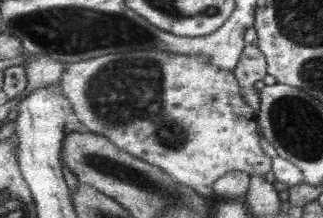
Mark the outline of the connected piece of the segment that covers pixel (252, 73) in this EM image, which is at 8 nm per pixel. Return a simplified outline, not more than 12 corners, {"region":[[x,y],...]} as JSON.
{"region":[[245,31],[245,50],[238,55],[234,80],[247,104],[258,110],[258,90],[266,63],[256,31]]}

